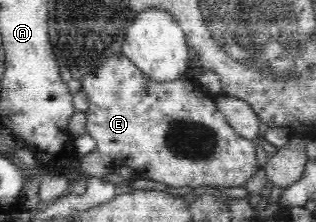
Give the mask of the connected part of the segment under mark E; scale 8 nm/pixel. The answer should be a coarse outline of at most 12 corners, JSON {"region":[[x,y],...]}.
{"region":[[123,54],[85,74],[86,133],[136,175],[239,188],[257,174],[197,79]]}

